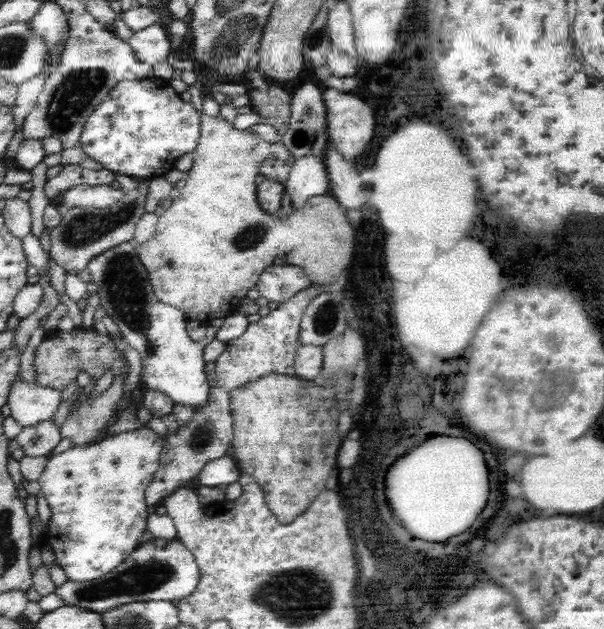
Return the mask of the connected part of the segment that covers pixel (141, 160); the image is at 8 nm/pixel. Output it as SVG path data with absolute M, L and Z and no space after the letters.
M152 76L122 80L86 118L81 149L115 174L150 179L175 168L179 156L192 152L199 139L199 112L181 100L169 80Z

